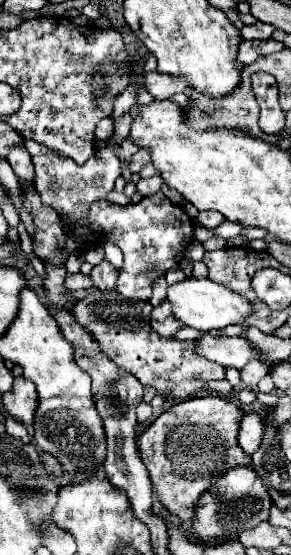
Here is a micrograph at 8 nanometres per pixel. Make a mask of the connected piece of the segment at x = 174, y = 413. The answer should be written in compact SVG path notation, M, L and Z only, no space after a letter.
M196 396L186 402L174 404L166 412L162 412L138 438L138 454L150 474L150 480L156 490L158 502L166 508L166 512L174 514L180 522L186 522L194 514L194 504L198 496L216 482L216 474L236 466L236 464L250 464L250 456L244 454L236 442L236 430L242 412L230 398L222 396Z

